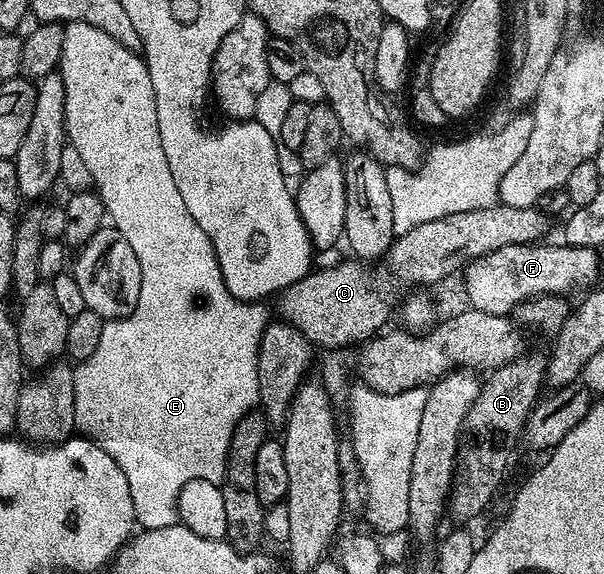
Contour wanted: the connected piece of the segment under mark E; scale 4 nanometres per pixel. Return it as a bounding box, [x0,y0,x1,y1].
[59,22,267,530]

